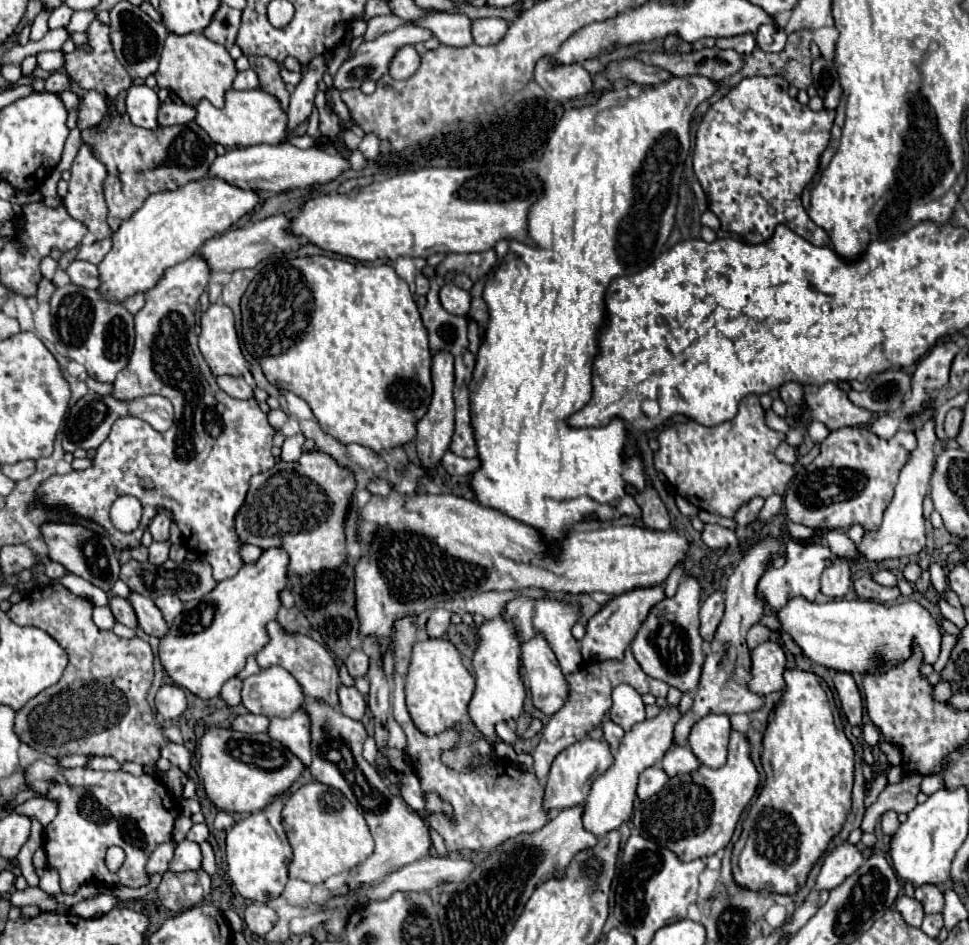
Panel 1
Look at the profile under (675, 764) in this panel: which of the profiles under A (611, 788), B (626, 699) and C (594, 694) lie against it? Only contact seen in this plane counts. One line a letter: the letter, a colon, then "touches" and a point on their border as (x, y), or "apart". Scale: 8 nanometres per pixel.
A: touches (664, 754)
B: apart
C: apart

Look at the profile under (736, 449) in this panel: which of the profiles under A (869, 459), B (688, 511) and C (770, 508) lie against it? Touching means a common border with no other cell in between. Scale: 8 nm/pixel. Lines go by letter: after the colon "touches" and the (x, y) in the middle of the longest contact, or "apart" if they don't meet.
A: touches (789, 484)
B: touches (688, 501)
C: touches (773, 494)

